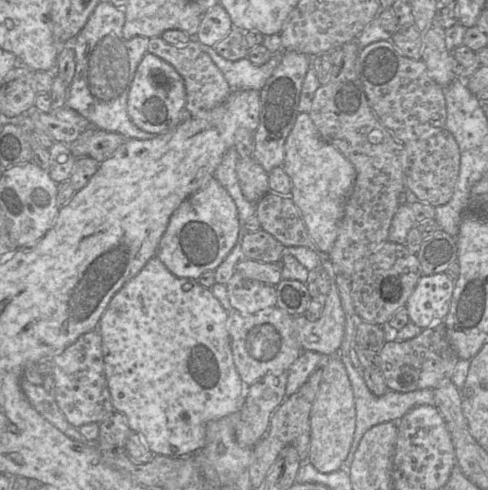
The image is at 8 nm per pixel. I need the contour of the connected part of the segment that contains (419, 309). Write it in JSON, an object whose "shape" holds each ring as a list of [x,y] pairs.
{"shape":[[[445,273],[421,276],[406,303],[410,322],[421,329],[443,322],[450,308],[454,287],[455,283]]]}

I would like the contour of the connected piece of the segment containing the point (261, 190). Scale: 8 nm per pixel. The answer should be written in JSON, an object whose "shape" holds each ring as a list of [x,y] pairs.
{"shape":[[[239,158],[236,172],[244,197],[257,203],[269,192],[269,173],[253,158]]]}

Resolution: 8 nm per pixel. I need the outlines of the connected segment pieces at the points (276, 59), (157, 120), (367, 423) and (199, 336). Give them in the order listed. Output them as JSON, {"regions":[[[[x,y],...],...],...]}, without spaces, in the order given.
{"regions":[[[[201,46],[221,70],[232,90],[260,91],[281,62],[281,53],[273,54],[267,63],[260,66],[253,64],[248,57],[230,61],[220,56],[214,47]]],[[[147,52],[136,70],[128,95],[127,112],[132,122],[145,132],[165,134],[180,124],[180,112],[185,105],[183,78],[169,63]]],[[[339,350],[337,351],[336,355],[340,357],[346,368],[353,389],[356,409],[356,428],[354,432],[354,438],[347,458],[344,461],[344,464],[350,468],[360,440],[367,430],[369,430],[375,425],[384,422],[398,423],[398,421],[407,412],[409,412],[411,409],[415,407],[422,405],[434,405],[434,389],[421,389],[406,393],[388,390],[383,396],[377,397],[373,393],[371,393],[363,379],[363,376],[360,375],[360,373],[353,367],[350,357],[346,357],[345,355],[339,355]]],[[[155,255],[152,257],[145,266],[141,269],[141,271],[134,276],[132,279],[130,279],[111,299],[108,307],[106,308],[105,312],[103,313],[99,325],[97,327],[99,330],[101,337],[102,337],[102,347],[103,347],[103,356],[104,356],[104,364],[105,364],[105,374],[106,379],[108,383],[108,387],[110,390],[112,403],[114,406],[115,411],[121,412],[127,420],[127,423],[132,430],[132,432],[135,432],[139,434],[148,448],[151,450],[151,452],[154,455],[164,455],[169,457],[181,457],[181,456],[187,456],[191,455],[193,453],[198,452],[200,449],[202,449],[205,446],[206,443],[206,425],[213,420],[218,420],[220,418],[226,417],[230,414],[233,414],[235,412],[239,412],[244,404],[245,397],[246,397],[246,386],[243,381],[241,380],[237,369],[235,367],[234,361],[233,361],[233,355],[231,350],[231,344],[230,344],[230,337],[228,332],[228,311],[225,310],[222,305],[219,303],[219,301],[214,297],[214,295],[211,292],[211,289],[203,287],[201,284],[198,283],[198,281],[190,278],[179,278],[174,276],[161,262],[159,258]]]]}

